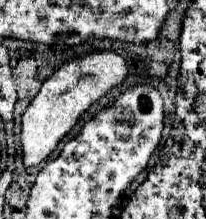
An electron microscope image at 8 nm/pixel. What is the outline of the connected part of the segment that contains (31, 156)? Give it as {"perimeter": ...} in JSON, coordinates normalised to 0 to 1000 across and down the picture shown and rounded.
{"perimeter":[[[451,233],[383,269],[306,288],[248,352],[228,352],[160,443],[150,479],[112,516],[112,598],[102,598],[102,662],[112,662],[112,744],[131,763],[209,744],[277,653],[364,580],[383,534],[490,452],[529,406],[597,379],[617,352],[617,288],[558,233]]]}

